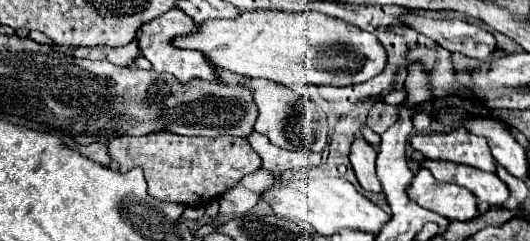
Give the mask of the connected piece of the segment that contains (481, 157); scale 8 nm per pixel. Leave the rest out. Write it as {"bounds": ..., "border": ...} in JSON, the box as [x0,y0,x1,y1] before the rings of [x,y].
{"bounds":[413,124,497,172],"border":[[[463,124],[451,128],[449,132],[413,134],[413,146],[419,152],[425,152],[429,160],[447,160],[497,172],[497,162],[491,156],[487,138],[471,134]]]}

